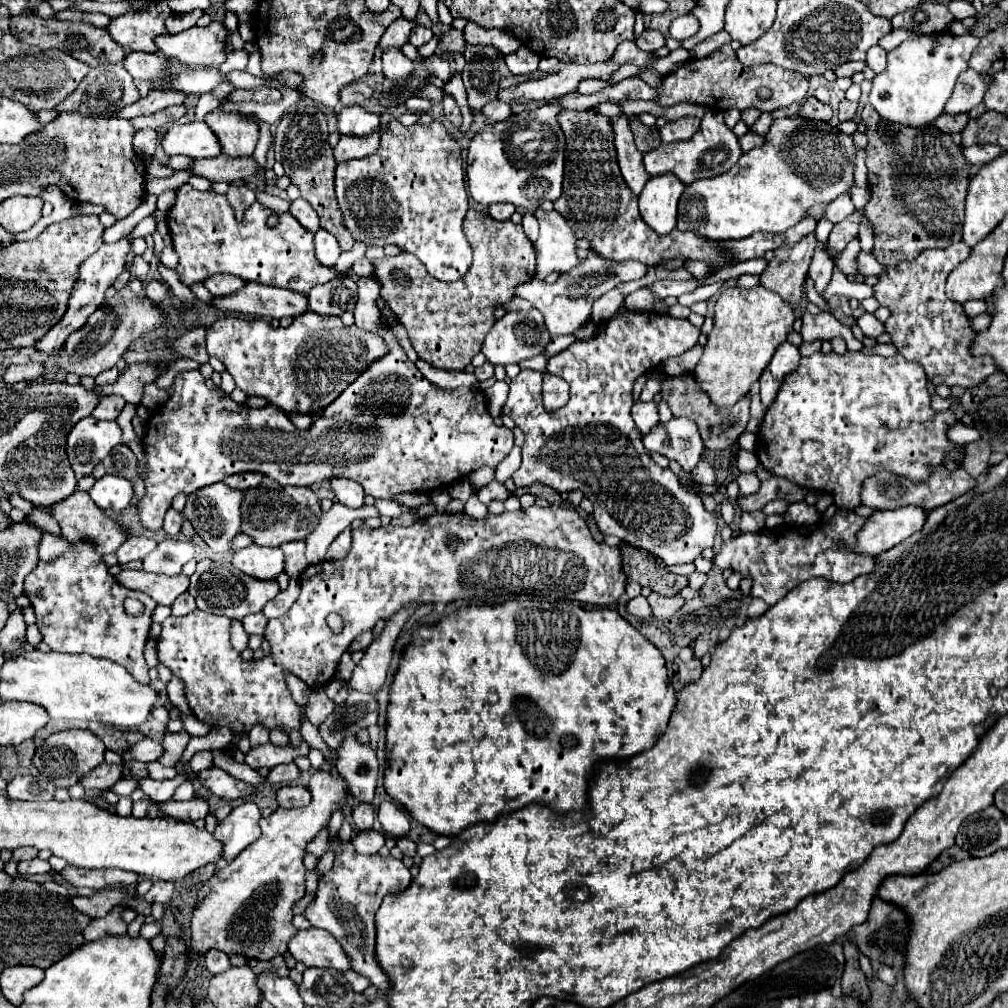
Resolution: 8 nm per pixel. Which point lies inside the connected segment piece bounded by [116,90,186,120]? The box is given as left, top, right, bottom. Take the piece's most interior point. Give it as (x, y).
(156, 100)

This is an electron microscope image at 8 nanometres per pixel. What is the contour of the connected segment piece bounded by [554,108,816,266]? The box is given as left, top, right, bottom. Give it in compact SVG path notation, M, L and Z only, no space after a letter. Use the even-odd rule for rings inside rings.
M560 110L558 114L560 128L566 136L566 168L564 168L564 190L562 196L554 202L554 208L566 218L570 228L578 238L590 240L592 248L604 258L616 262L638 260L646 266L658 266L668 258L686 256L698 258L704 262L742 262L750 258L762 258L764 252L776 250L782 244L796 244L804 236L816 230L816 220L804 218L800 224L792 226L780 234L756 232L744 240L724 240L714 242L700 238L692 232L672 230L672 234L660 236L638 214L638 198L626 186L618 162L616 148L612 138L612 124L608 118L600 116L596 110Z

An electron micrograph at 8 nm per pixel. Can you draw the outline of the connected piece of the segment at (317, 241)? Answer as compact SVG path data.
M320 228L314 236L314 252L316 252L316 258L320 264L332 268L340 256L340 246L332 234L328 234L326 230Z

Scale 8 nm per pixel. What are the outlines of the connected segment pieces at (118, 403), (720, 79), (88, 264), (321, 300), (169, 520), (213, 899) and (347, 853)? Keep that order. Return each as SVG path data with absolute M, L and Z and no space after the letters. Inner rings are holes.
M104 396L100 400L100 404L96 406L96 410L92 412L92 416L96 420L116 420L118 414L122 412L126 400L122 396Z
M724 44L720 50L712 52L706 58L690 58L684 66L680 66L676 72L668 74L662 84L656 88L660 98L656 100L662 106L674 106L680 102L692 102L700 104L706 110L724 112L730 108L748 110L758 108L760 112L772 112L782 106L790 106L792 102L800 102L808 92L808 78L802 74L796 74L792 70L784 70L780 66L762 64L762 66L742 66L742 62L736 58L736 52L730 44ZM766 86L772 90L770 100L758 98L758 88Z
M124 236L120 238L116 244L104 244L96 254L92 254L90 258L86 258L82 264L80 264L80 270L78 270L78 278L76 278L76 284L74 284L74 290L72 290L72 298L68 302L68 310L64 314L64 318L52 328L48 330L48 334L44 338L40 338L40 342L36 342L36 350L38 352L52 352L52 350L58 350L64 346L68 334L80 330L88 316L100 308L100 304L104 302L104 292L106 288L110 288L114 284L114 280L124 272L126 268L126 256L130 252L130 242L132 238L130 236Z
M334 278L326 284L314 286L308 292L310 310L322 316L340 316L346 310L354 310L358 286L352 278Z
M170 508L164 518L164 532L170 536L176 536L180 532L180 526L182 526L182 516L174 508Z
M314 772L308 790L312 792L312 802L308 806L292 808L292 810L284 810L280 806L268 818L262 818L260 820L262 836L256 842L252 842L252 846L248 846L244 852L240 852L232 862L228 862L220 872L216 872L198 890L198 902L190 920L192 940L186 952L188 962L192 954L204 954L210 948L222 950L226 954L256 958L256 960L272 960L278 954L286 954L286 946L290 938L296 934L296 928L292 926L292 906L306 894L304 862L302 862L306 844L316 836L320 828L328 826L332 812L338 806L346 806L346 798L348 798L348 786L344 778L332 776L330 772Z
M352 838L348 842L340 842L340 852L334 858L334 866L318 878L318 888L314 892L314 900L304 910L304 918L316 926L328 930L344 948L352 970L360 976L366 976L380 992L390 988L384 970L378 966L374 958L376 950L376 930L374 930L374 914L382 904L386 894L398 894L408 888L412 882L410 870L392 856L380 854L358 854L354 852Z

